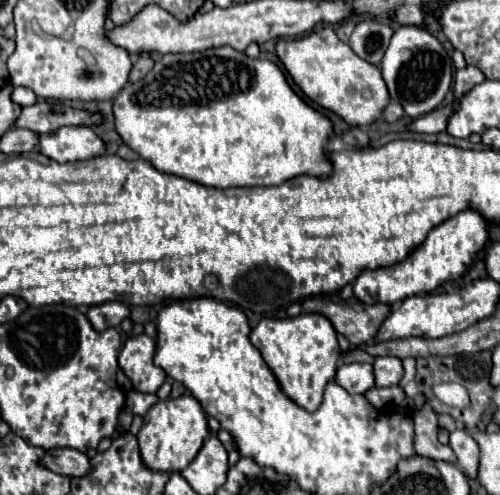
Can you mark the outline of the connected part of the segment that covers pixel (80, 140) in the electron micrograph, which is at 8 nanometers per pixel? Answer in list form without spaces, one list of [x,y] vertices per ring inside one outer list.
[[[80,126],[80,128],[60,128],[52,134],[40,134],[38,148],[42,154],[56,162],[76,162],[76,160],[90,160],[104,154],[106,146],[94,130]]]

